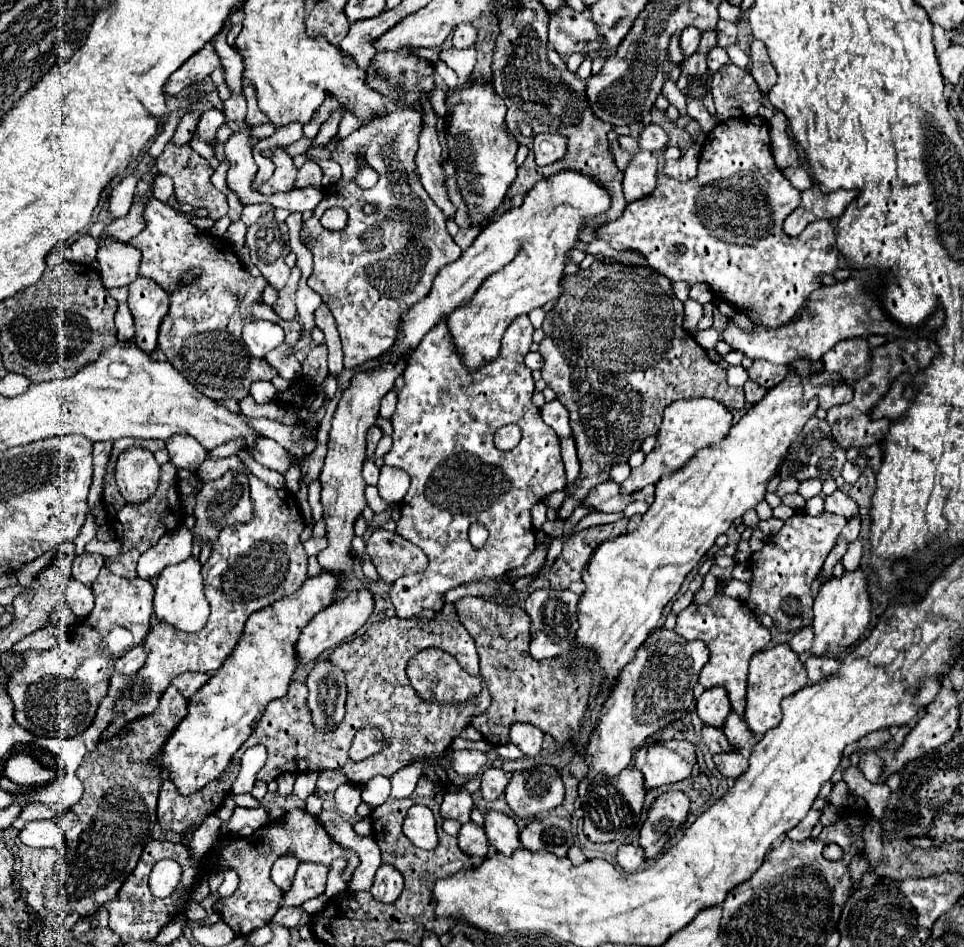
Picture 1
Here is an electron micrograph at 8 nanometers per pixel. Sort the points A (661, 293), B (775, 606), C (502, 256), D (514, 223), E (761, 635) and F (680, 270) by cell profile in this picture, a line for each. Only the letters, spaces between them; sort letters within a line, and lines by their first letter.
A
B
C D
E
F

